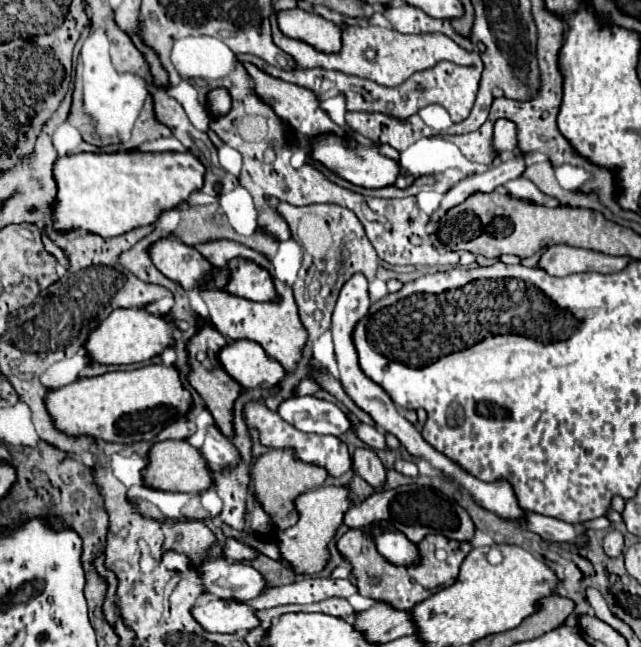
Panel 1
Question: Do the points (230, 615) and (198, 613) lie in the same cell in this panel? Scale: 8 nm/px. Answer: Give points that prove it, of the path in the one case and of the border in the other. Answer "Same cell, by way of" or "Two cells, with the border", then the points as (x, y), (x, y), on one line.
Same cell, by way of (213, 620)

